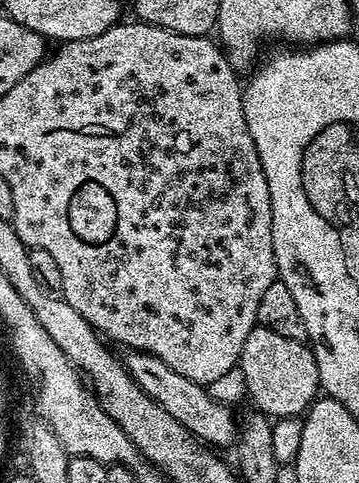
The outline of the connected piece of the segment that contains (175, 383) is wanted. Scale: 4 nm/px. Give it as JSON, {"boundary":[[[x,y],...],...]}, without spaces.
{"boundary":[[[130,351],[128,355],[129,357],[124,357],[123,363],[133,381],[147,395],[155,398],[167,410],[167,414],[171,414],[171,418],[175,418],[175,422],[182,424],[198,441],[217,450],[222,450],[221,448],[227,447],[228,444],[230,447],[236,441],[239,420],[236,415],[233,417],[234,409],[230,405],[220,404],[213,397],[212,391],[207,390],[206,385],[191,382],[191,378],[183,378],[183,374],[175,374],[175,370],[167,366],[167,362],[146,352]]]}

